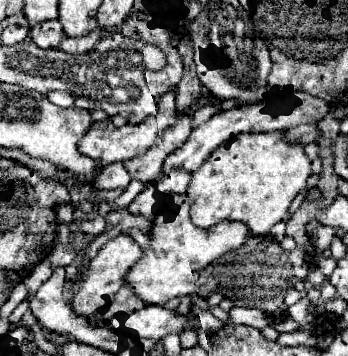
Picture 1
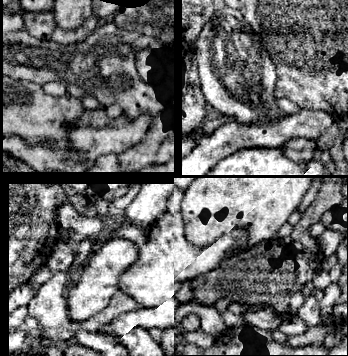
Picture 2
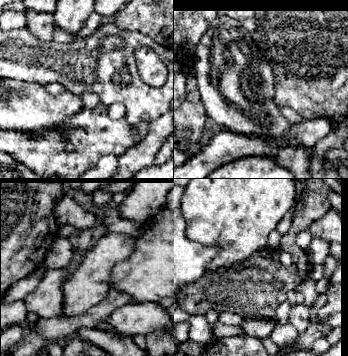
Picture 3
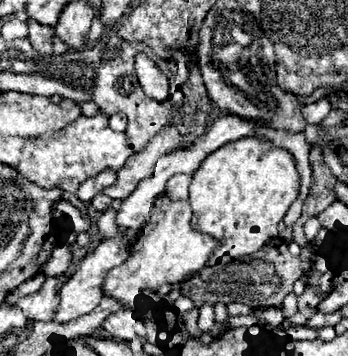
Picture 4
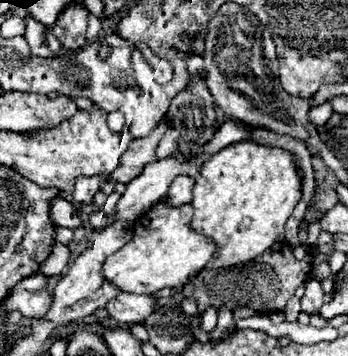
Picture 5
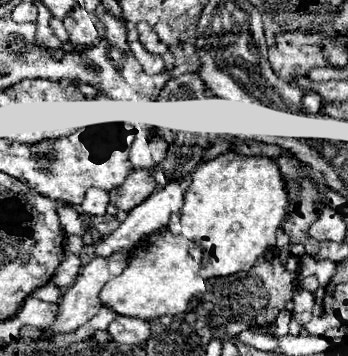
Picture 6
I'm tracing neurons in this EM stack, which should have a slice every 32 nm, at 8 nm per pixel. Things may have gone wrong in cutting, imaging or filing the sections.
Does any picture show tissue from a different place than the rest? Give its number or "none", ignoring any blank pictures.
none

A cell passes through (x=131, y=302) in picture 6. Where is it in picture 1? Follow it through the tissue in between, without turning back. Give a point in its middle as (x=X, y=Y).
(x=173, y=265)

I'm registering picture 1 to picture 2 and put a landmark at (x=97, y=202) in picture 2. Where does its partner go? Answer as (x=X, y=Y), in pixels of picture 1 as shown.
(x=97, y=201)

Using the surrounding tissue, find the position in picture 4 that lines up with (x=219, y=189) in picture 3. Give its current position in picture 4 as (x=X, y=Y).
(x=227, y=178)

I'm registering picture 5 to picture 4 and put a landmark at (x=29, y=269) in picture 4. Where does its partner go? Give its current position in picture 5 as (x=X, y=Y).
(x=26, y=267)

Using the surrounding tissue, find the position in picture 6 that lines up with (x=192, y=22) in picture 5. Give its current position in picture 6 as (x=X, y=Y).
(x=182, y=13)

